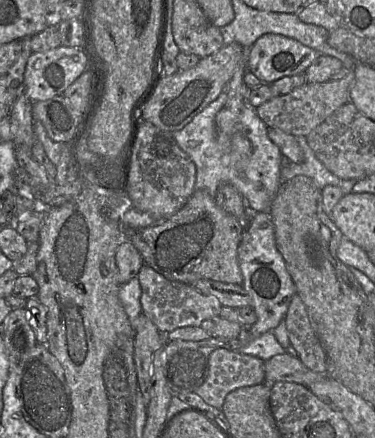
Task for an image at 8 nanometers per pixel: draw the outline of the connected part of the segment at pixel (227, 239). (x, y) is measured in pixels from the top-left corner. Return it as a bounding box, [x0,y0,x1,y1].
[121,190,244,285]

